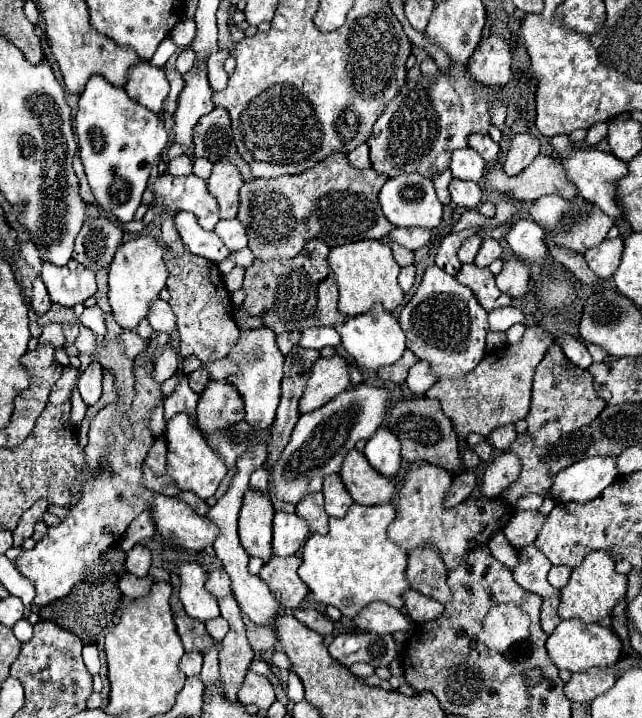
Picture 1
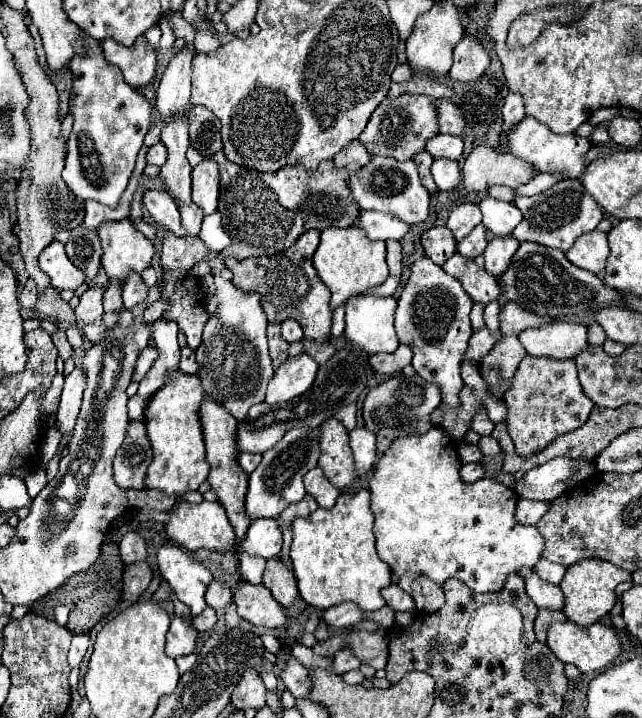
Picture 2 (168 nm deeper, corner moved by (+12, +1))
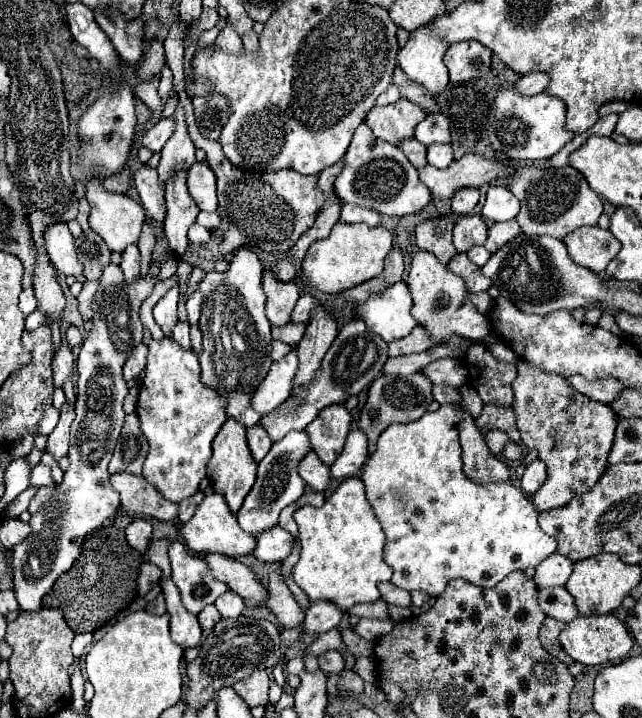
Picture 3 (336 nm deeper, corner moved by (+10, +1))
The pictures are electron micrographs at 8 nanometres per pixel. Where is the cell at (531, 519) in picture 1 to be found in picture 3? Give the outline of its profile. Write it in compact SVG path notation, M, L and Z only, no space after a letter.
M524 360L518 362L518 378L512 388L516 394L514 414L522 442L529 451L538 452L548 472L546 482L532 496L532 504L536 504L540 512L566 506L572 498L588 492L608 468L608 452L618 418L606 404L576 392L566 378L542 372Z

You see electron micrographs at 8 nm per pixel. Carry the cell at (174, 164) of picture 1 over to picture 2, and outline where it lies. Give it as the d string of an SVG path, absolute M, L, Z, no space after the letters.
M158 142L158 144L154 144L154 146L148 150L146 160L148 160L148 164L154 164L154 166L162 168L162 166L166 164L166 156L168 156L168 152L166 152L164 144L162 144L162 142Z

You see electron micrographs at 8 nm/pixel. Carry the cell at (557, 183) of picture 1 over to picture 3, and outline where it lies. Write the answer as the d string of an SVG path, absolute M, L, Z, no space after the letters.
M464 154L460 160L454 160L444 170L434 168L432 164L418 168L420 180L430 188L434 198L454 196L458 188L466 186L480 188L482 184L492 182L496 178L506 178L512 172L514 172L512 162L500 162L478 154Z

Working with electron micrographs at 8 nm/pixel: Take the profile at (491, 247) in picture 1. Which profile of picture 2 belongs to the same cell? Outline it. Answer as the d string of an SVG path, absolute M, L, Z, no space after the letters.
M478 224L464 240L458 242L458 254L466 256L466 258L476 258L484 252L484 248L488 246L488 238L486 238L486 228L482 224Z

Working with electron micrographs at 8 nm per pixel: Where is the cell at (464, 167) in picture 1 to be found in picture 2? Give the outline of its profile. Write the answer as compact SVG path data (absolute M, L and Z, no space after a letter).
M440 134L428 140L426 150L432 154L432 158L446 158L446 160L458 162L462 158L462 146L464 146L462 138Z

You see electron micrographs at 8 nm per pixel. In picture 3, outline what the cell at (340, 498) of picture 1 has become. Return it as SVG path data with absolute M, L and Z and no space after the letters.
M308 452L300 464L298 464L298 474L300 478L314 490L324 492L330 486L330 472L328 466L316 456L316 452Z

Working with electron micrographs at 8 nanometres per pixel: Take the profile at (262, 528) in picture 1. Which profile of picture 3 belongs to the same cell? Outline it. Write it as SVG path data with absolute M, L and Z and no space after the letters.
M230 416L226 420L226 424L220 428L220 432L216 434L212 450L214 450L214 454L212 454L210 464L206 468L210 484L212 484L214 492L218 492L218 494L222 494L226 498L230 510L236 514L238 508L242 506L242 500L246 498L246 494L250 492L250 488L252 488L252 484L256 480L256 468L258 468L258 464L250 456L250 450L248 450L248 444L246 444L246 428L244 428L244 424L236 422Z

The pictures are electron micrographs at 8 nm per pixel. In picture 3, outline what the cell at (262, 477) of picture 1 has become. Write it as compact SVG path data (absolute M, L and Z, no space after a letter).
M256 424L256 426L246 428L246 438L248 438L248 446L250 446L250 452L252 452L254 460L260 462L268 454L268 450L272 446L272 440L270 440L268 432L262 426Z

